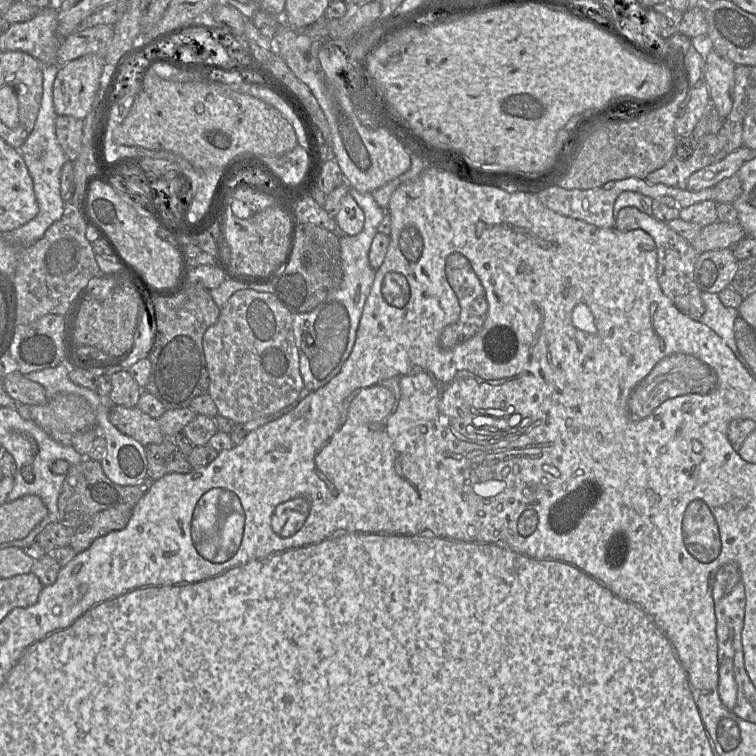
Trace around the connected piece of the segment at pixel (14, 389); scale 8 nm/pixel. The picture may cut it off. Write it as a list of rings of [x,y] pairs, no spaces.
[[[15,371],[3,378],[7,394],[16,402],[29,406],[42,405],[47,402],[45,388]]]

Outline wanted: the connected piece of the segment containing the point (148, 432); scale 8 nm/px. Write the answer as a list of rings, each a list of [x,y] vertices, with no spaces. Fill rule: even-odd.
[[[113,404],[109,409],[109,420],[121,433],[132,437],[143,446],[160,444],[166,439],[157,419],[142,412],[137,406]]]

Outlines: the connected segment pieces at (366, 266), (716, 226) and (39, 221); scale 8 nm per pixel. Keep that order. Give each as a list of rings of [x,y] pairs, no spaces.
[[[351,187],[349,193],[364,211],[365,222],[363,230],[355,236],[347,235],[337,223],[335,230],[331,231],[338,237],[340,243],[343,280],[338,289],[332,290],[313,310],[293,313],[293,332],[299,353],[300,373],[304,382],[296,401],[302,401],[310,393],[322,388],[341,371],[353,350],[363,308],[375,279],[376,270],[370,265],[369,250],[386,210],[377,204],[372,192],[359,192]]]
[[[716,221],[702,228],[700,233],[690,241],[692,247],[698,252],[731,248],[746,237],[742,226]]]
[[[43,64],[43,95],[35,126],[19,148],[26,163],[29,174],[34,183],[34,192],[39,205],[39,212],[34,219],[25,225],[8,232],[2,232],[3,239],[13,246],[29,247],[41,239],[46,230],[59,220],[65,209],[65,202],[61,197],[61,170],[69,161],[56,136],[57,113],[54,108],[53,87],[58,72],[57,64]]]

